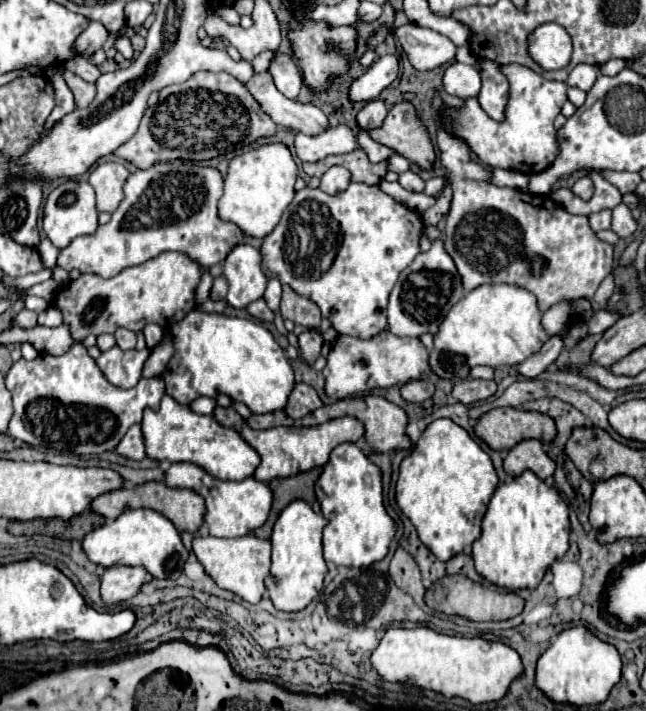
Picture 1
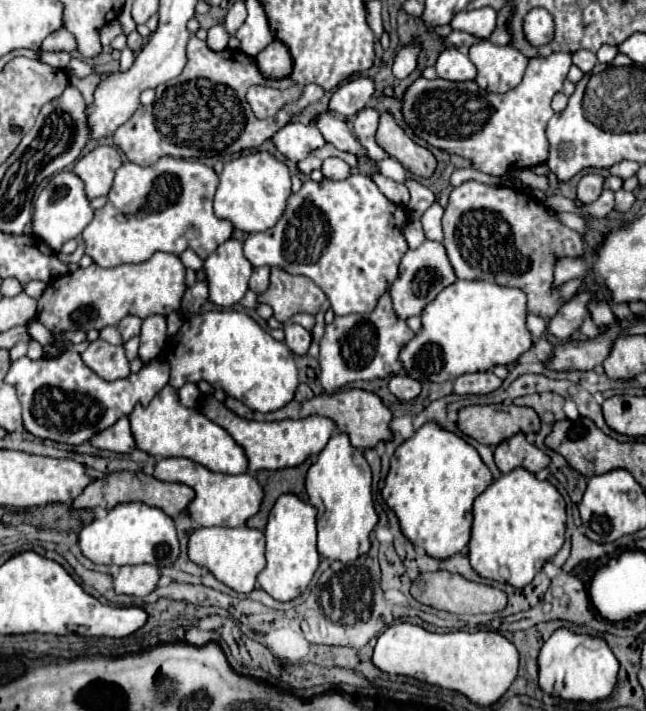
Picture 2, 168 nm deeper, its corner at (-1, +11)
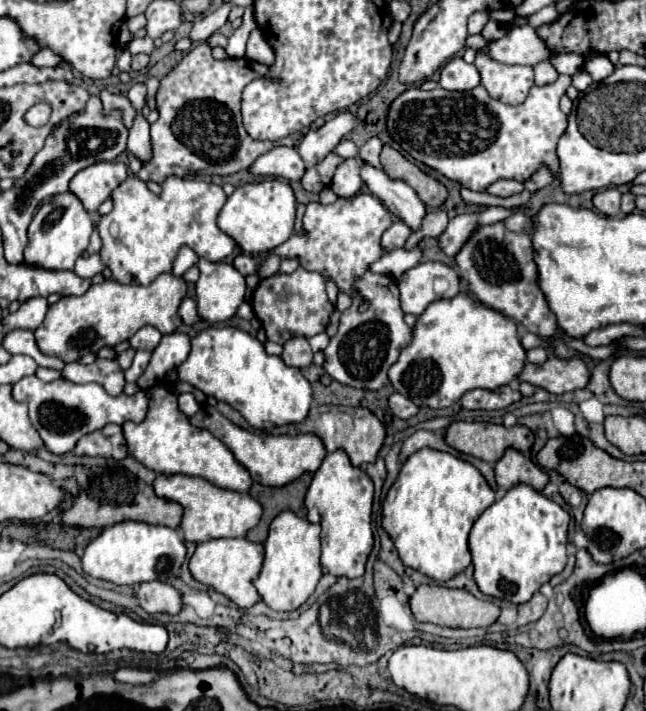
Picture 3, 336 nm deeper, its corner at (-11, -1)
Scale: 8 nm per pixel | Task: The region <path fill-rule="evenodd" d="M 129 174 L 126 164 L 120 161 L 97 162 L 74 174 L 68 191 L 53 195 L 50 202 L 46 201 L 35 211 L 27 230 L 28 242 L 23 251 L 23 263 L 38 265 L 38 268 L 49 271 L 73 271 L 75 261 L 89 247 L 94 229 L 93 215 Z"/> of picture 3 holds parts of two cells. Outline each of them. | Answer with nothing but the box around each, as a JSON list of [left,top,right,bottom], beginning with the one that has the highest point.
[[68,161,129,215],[23,191,94,271]]

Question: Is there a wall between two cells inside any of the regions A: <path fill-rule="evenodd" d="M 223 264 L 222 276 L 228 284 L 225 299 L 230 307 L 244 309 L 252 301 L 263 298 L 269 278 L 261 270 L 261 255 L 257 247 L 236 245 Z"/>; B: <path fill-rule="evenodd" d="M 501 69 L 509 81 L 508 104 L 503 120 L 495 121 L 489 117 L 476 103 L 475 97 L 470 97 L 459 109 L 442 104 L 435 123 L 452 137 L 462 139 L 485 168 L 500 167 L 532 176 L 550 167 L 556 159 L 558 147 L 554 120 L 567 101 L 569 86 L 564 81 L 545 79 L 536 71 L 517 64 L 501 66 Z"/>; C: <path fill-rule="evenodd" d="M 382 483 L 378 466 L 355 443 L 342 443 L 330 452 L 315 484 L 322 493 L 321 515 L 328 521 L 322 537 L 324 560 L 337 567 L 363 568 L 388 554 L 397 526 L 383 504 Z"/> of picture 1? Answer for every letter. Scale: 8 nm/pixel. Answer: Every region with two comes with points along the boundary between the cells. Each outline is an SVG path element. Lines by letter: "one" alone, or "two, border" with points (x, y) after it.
A: one
B: one
C: one

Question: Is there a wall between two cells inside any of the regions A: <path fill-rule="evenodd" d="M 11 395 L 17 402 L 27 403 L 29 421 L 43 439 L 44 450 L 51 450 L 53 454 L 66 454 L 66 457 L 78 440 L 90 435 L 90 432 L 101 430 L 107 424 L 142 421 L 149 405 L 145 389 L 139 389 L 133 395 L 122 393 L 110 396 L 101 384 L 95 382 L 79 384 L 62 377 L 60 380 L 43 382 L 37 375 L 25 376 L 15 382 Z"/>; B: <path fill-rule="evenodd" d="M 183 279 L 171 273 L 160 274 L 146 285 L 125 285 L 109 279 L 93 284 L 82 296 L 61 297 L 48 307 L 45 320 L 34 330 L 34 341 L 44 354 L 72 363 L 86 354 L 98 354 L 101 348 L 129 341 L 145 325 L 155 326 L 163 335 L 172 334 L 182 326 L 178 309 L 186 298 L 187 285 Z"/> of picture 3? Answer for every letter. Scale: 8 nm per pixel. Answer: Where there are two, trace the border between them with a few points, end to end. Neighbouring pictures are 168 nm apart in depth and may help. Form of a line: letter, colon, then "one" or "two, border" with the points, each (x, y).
A: one
B: one

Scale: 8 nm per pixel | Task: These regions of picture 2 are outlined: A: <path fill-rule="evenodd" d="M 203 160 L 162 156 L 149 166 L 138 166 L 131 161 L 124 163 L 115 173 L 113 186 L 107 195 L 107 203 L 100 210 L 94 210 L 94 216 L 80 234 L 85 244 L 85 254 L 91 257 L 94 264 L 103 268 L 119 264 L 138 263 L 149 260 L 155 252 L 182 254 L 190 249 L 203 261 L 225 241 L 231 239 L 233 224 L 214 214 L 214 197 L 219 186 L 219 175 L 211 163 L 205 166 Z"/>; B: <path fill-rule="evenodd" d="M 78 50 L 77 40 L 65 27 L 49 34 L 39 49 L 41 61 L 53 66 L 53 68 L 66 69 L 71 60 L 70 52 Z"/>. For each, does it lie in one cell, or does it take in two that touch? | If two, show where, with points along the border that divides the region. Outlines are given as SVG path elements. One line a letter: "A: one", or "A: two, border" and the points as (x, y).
A: one
B: two, border (40, 49), (44, 51), (61, 50), (69, 52)

